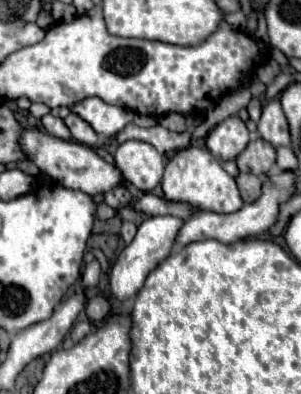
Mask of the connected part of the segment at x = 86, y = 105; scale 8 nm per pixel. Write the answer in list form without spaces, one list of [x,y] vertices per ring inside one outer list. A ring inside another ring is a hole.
[[[97,97],[83,99],[73,107],[73,113],[81,115],[81,119],[85,119],[97,133],[105,137],[117,135],[131,121],[131,115],[123,107],[107,105]]]

